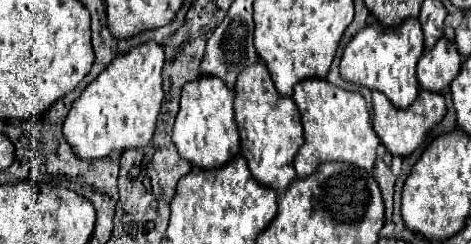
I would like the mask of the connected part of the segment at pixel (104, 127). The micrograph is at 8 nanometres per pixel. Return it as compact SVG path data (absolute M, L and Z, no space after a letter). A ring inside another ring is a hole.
M148 40L130 52L116 56L98 78L94 78L64 120L64 138L80 160L106 158L112 150L144 148L154 138L158 112L162 106L162 66L164 52Z

